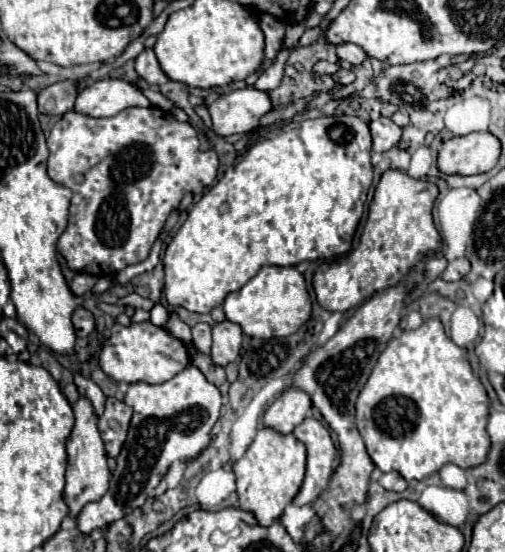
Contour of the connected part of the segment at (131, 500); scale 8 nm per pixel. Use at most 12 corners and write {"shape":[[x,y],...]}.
{"shape":[[188,365],[132,383],[108,493],[78,529],[144,505],[174,461],[210,445],[222,397]]}

